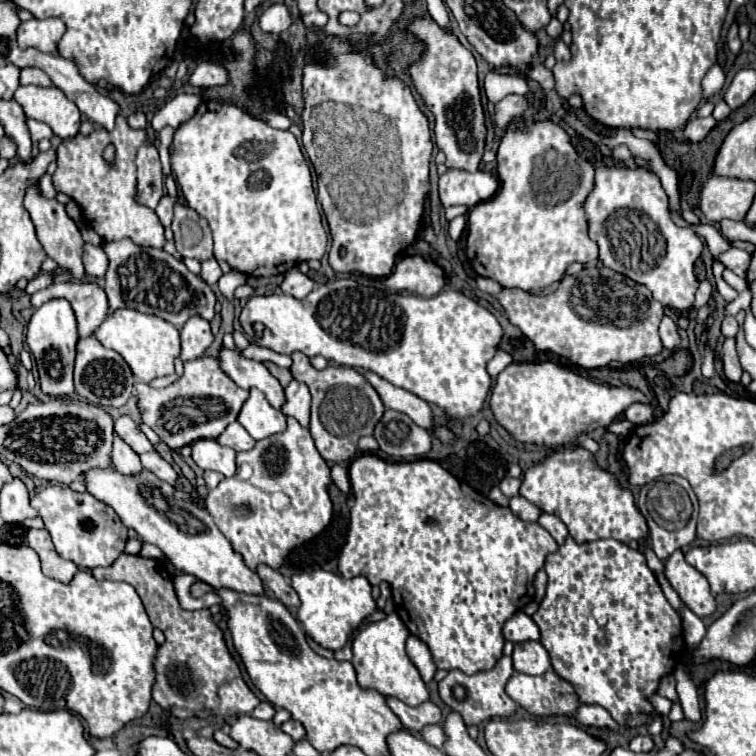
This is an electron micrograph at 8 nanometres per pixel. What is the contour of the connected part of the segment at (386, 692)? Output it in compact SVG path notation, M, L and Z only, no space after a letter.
M396 613L388 615L384 621L372 623L366 629L362 629L354 641L352 641L352 665L358 673L358 683L362 687L376 689L384 697L396 697L412 707L428 701L428 689L418 673L418 669L412 665L412 661L406 655L406 639L410 631L400 621Z

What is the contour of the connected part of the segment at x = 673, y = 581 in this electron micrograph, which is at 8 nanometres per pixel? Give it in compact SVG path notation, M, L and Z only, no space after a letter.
M674 551L664 563L664 575L668 583L676 589L680 599L698 615L712 615L716 609L716 601L710 593L710 585L702 573L698 573L690 563L686 563L684 553Z

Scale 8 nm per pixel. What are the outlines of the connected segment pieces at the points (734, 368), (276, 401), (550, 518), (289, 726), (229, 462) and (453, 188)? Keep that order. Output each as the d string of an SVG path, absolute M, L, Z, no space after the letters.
M726 338L722 345L721 360L723 362L723 369L725 377L730 381L740 381L742 377L742 367L738 363L738 355L736 351L736 341L734 338Z
M224 349L220 351L220 363L222 363L222 369L230 375L230 379L242 387L242 389L260 389L266 399L270 401L270 405L274 409L282 409L284 405L284 389L280 385L280 381L266 369L264 363L260 361L252 361L252 359L244 359L238 349L230 351L230 349Z
M542 513L540 519L538 519L538 525L542 525L552 537L556 543L562 543L568 535L568 529L566 525L556 517L556 515L550 515L550 513Z
M288 721L288 723L284 723L282 731L288 733L294 739L294 743L306 739L306 729L304 729L304 725L300 721Z
M202 439L192 443L192 459L202 469L212 469L226 477L232 477L236 473L234 457L236 451L226 445L218 445L216 439Z
M448 169L440 175L438 191L444 207L450 205L466 205L474 207L482 201L494 197L500 189L500 181L490 171L464 171L464 169Z

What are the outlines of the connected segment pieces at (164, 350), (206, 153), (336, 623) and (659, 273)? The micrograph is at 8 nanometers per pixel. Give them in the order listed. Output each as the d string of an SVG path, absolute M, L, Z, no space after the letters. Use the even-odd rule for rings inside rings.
M116 309L110 313L102 325L94 331L94 337L108 349L114 349L124 357L128 367L132 369L134 377L142 383L150 383L156 377L164 377L174 373L174 361L180 355L180 333L178 329L156 317L138 313L136 309Z
M204 99L200 103L200 107L196 109L194 117L188 119L186 123L182 123L176 133L174 133L174 145L172 145L172 175L176 175L176 181L182 189L182 195L186 199L186 205L194 211L198 211L200 217L204 217L210 223L212 235L214 235L214 257L218 261L226 261L232 269L246 273L246 275L278 275L278 273L286 273L290 271L294 265L300 265L304 261L310 259L322 259L326 253L326 245L328 245L328 237L326 231L322 227L322 219L318 213L318 203L316 203L316 195L312 189L312 177L310 177L310 167L302 155L302 149L296 141L296 137L286 129L286 131L278 131L274 127L270 127L266 121L252 117L248 111L240 109L238 105L230 103L230 101L218 101L218 99Z
M314 569L310 573L296 573L292 577L292 587L300 597L296 619L302 623L304 631L312 637L312 641L332 651L340 651L348 643L350 633L360 627L362 619L376 611L372 587L366 577L344 579L342 575L334 575L324 569Z
M619 164L612 167L601 166L595 171L594 189L586 199L586 215L588 215L588 235L600 247L600 261L604 267L622 273L636 283L646 285L654 299L660 301L664 307L688 311L694 305L694 293L698 289L698 279L694 273L694 263L702 253L700 237L688 229L678 227L670 217L668 195L660 185L660 179L644 169L644 167L630 168Z

